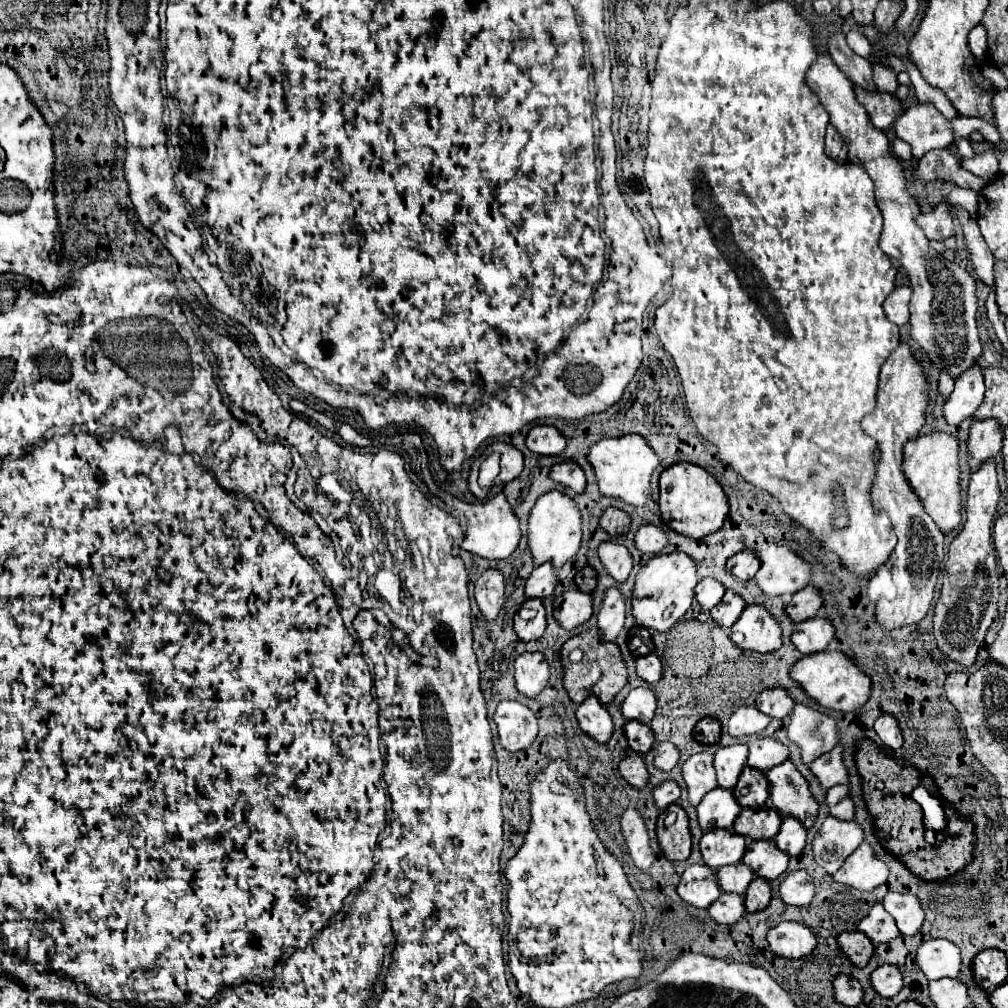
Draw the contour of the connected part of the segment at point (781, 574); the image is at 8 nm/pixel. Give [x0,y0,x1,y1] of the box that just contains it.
[754,545,812,595]

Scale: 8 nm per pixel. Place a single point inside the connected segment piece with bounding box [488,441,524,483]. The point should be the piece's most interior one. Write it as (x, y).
(511, 460)

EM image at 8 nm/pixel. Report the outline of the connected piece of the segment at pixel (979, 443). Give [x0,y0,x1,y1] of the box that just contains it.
[966,421,1002,471]

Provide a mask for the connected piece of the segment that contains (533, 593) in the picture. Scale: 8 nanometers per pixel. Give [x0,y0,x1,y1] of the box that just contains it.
[524,563,556,599]

